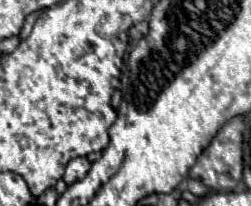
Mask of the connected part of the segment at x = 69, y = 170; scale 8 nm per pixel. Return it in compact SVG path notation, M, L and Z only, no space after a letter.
M73 158L73 160L67 164L67 168L65 168L65 174L63 174L63 180L65 180L65 184L67 184L67 186L71 186L73 182L77 182L77 180L83 180L83 178L87 176L89 168L91 168L91 162L89 162L87 158Z

